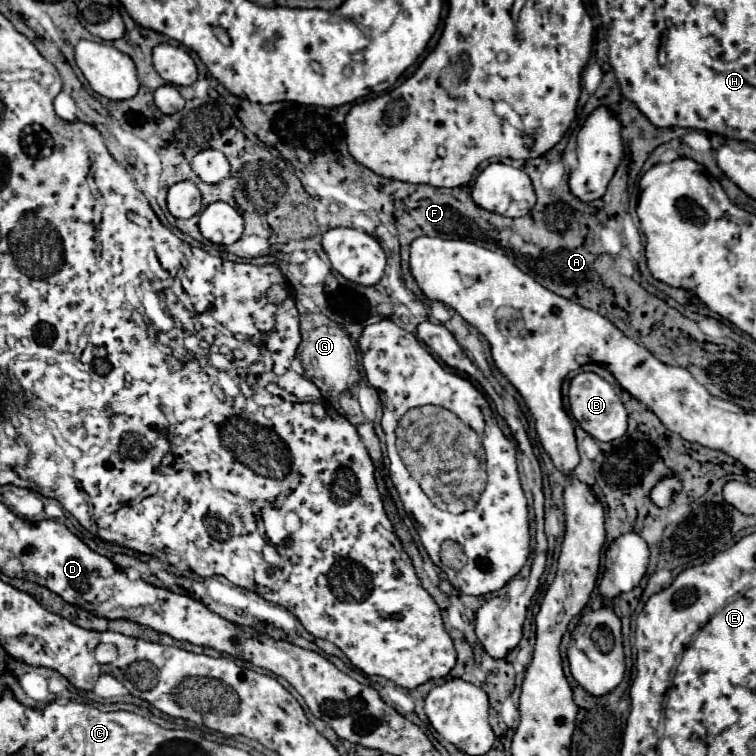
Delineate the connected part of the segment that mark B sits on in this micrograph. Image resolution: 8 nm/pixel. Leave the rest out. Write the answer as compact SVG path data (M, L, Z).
M580 373L570 381L570 391L568 391L568 401L570 401L570 413L572 417L580 423L580 427L590 433L598 441L614 441L626 433L626 419L628 413L612 389L608 381L598 377L596 373Z

